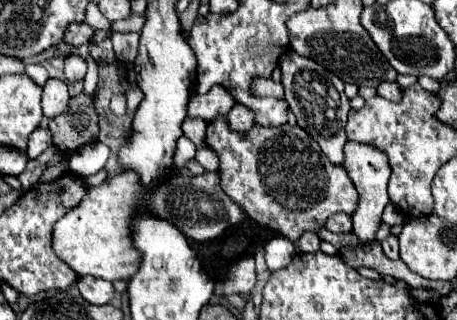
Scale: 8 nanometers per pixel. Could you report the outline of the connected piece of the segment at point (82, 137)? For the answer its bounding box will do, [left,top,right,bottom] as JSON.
[49,92,99,152]

